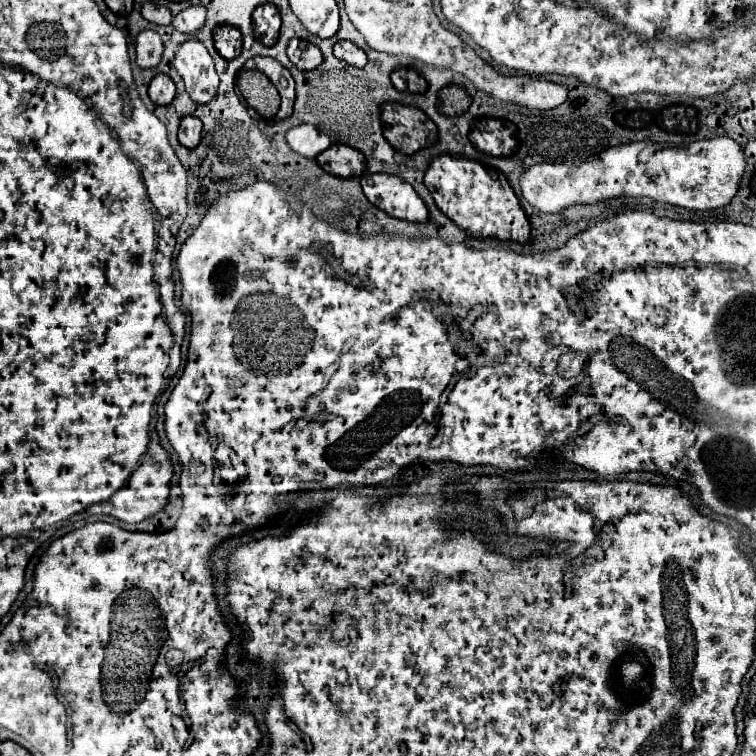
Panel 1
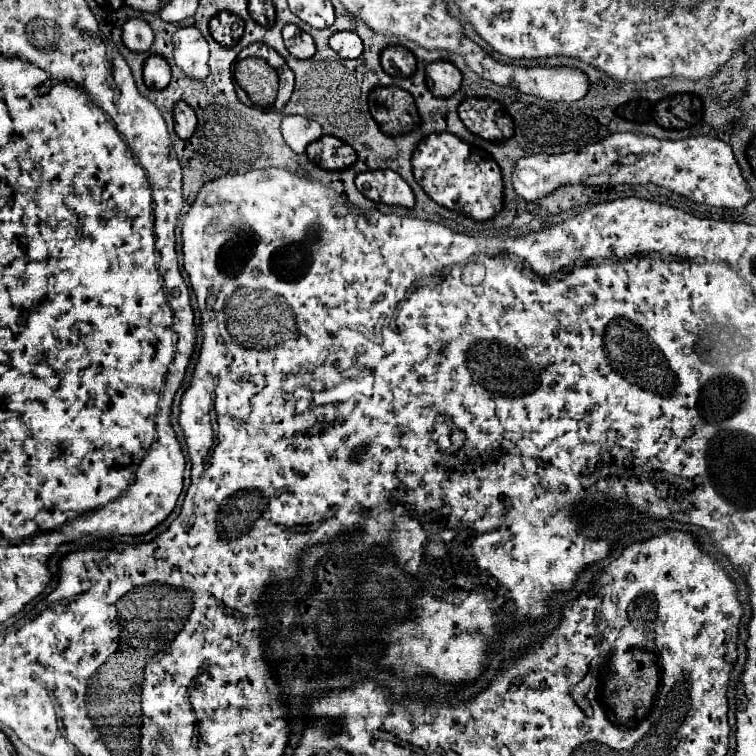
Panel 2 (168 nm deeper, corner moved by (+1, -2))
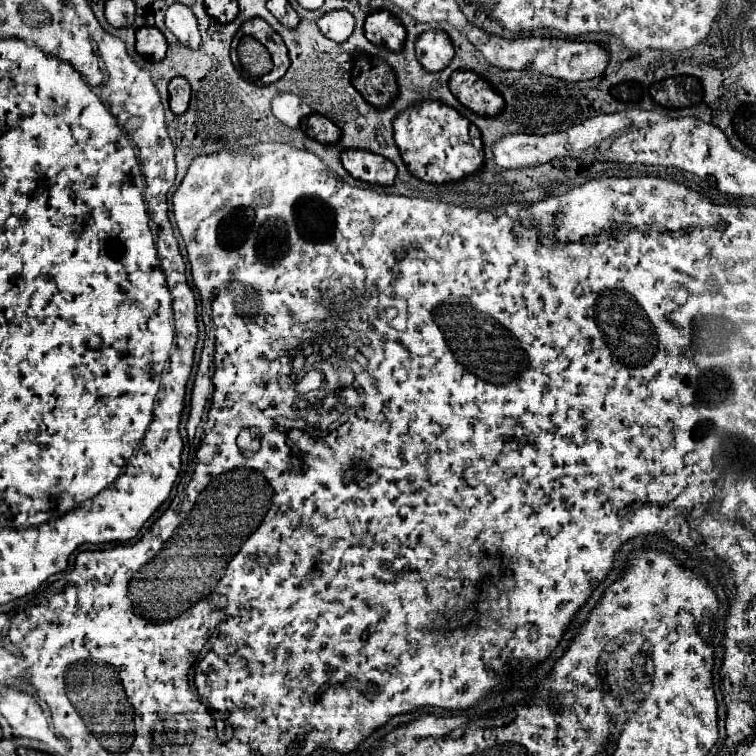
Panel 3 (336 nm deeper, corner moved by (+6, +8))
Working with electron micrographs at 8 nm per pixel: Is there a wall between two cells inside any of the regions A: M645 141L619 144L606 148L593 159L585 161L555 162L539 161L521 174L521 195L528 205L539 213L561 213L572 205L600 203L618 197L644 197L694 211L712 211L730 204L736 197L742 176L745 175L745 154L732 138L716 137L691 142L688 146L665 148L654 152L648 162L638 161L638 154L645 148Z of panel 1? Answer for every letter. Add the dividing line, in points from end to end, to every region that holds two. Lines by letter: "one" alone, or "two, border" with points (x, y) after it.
A: one

